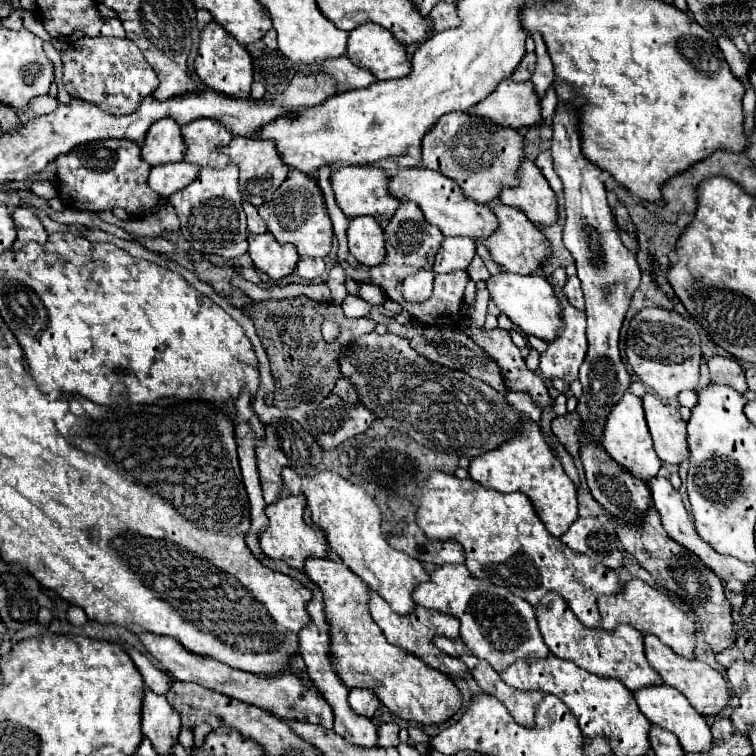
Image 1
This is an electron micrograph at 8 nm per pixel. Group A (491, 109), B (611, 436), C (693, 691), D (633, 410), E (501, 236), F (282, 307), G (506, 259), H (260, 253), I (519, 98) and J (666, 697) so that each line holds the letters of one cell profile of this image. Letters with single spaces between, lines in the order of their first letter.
A I
B D
C
E G
F
H
J

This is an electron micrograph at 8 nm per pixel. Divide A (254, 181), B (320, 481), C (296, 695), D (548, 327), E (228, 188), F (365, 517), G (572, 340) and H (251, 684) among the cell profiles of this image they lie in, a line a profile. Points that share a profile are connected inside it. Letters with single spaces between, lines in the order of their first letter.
A
B F
C H
D
E
G

